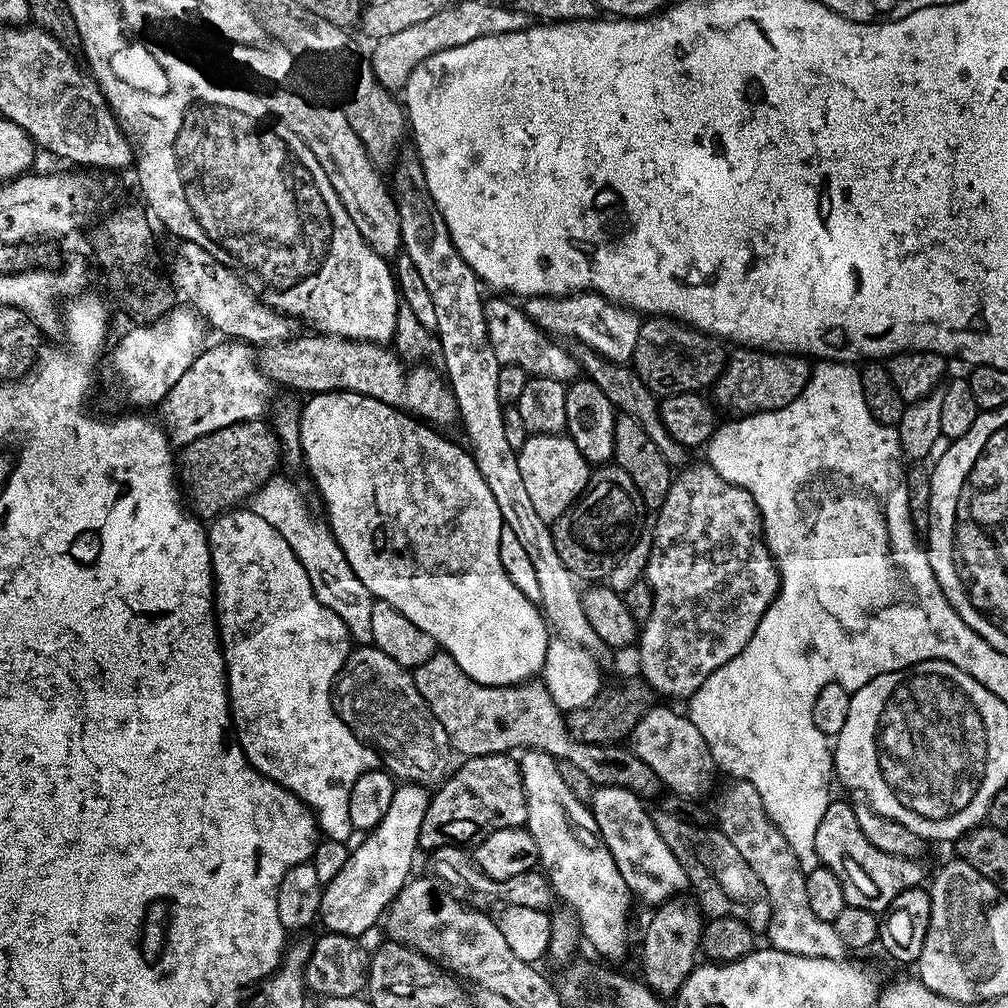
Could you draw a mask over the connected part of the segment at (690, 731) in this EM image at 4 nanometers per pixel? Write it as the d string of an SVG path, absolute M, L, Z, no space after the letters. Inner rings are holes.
M653 705L649 708L644 716L637 722L630 737L630 747L636 756L642 758L648 766L654 770L661 783L671 792L681 796L698 798L706 793L716 775L716 767L713 757L706 744L706 740L698 730L698 726L694 726L691 719L683 713L678 714L676 711L666 707Z

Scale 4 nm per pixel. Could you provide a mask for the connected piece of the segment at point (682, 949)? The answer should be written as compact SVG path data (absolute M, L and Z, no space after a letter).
M684 899L665 900L653 911L656 913L649 918L648 925L644 928L644 945L640 948L640 960L644 963L642 980L651 992L661 998L675 997L698 960L702 912L691 899Z

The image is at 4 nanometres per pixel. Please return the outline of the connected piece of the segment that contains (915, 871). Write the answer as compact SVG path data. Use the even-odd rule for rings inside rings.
M838 798L831 801L818 824L814 846L819 863L829 868L838 882L842 882L842 894L847 906L862 906L862 910L880 914L892 905L902 890L918 888L925 883L924 868L919 859L886 854L886 850L878 850L878 846L862 834L849 801Z

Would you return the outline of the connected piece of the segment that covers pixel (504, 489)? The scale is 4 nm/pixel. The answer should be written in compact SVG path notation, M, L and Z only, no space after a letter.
M404 146L398 154L399 158L390 172L390 184L398 210L402 252L410 258L410 262L414 262L422 283L426 290L430 290L430 299L434 301L438 318L434 332L441 342L439 355L444 358L443 371L456 399L458 420L464 423L471 454L482 478L486 478L486 486L490 486L490 494L494 494L494 502L498 502L498 510L502 510L504 527L514 530L518 542L522 542L526 554L530 554L530 562L534 562L534 574L538 574L540 591L538 604L544 619L555 631L556 628L560 631L557 633L561 637L583 644L589 650L599 649L600 635L594 626L590 626L590 622L586 622L586 610L582 610L580 601L582 592L579 587L576 589L577 577L566 570L562 558L558 558L549 521L538 518L526 485L522 483L522 473L518 470L517 449L512 448L506 439L505 405L500 404L498 398L498 374L502 365L495 357L487 334L484 317L486 296L480 293L482 282L454 246L446 222L426 186L424 167L420 165L415 149Z

